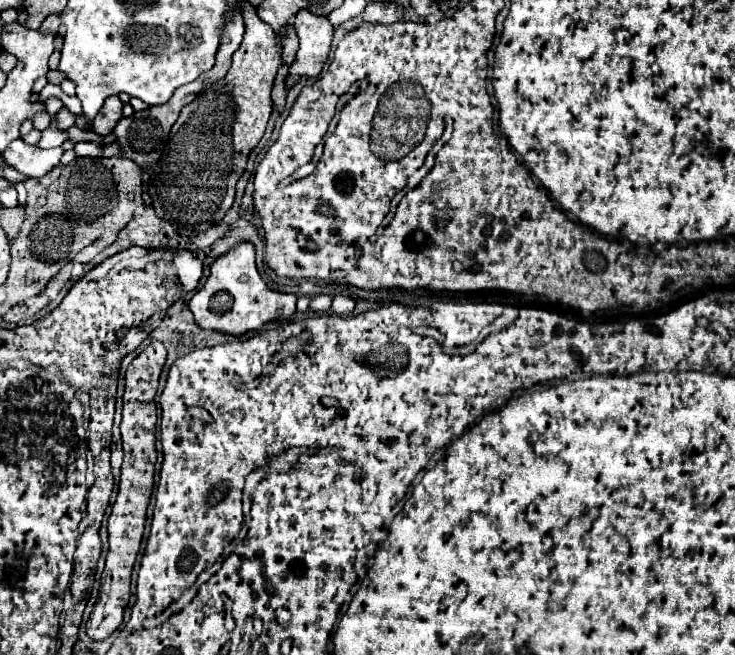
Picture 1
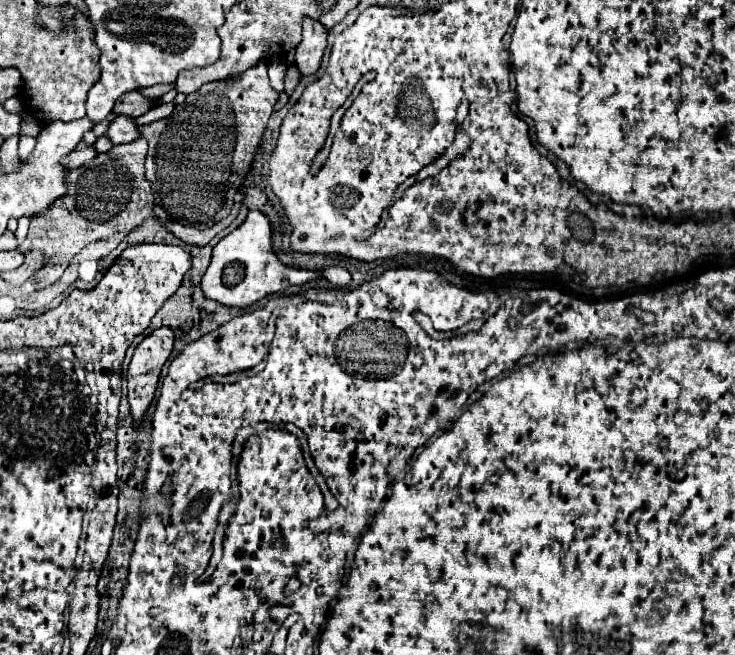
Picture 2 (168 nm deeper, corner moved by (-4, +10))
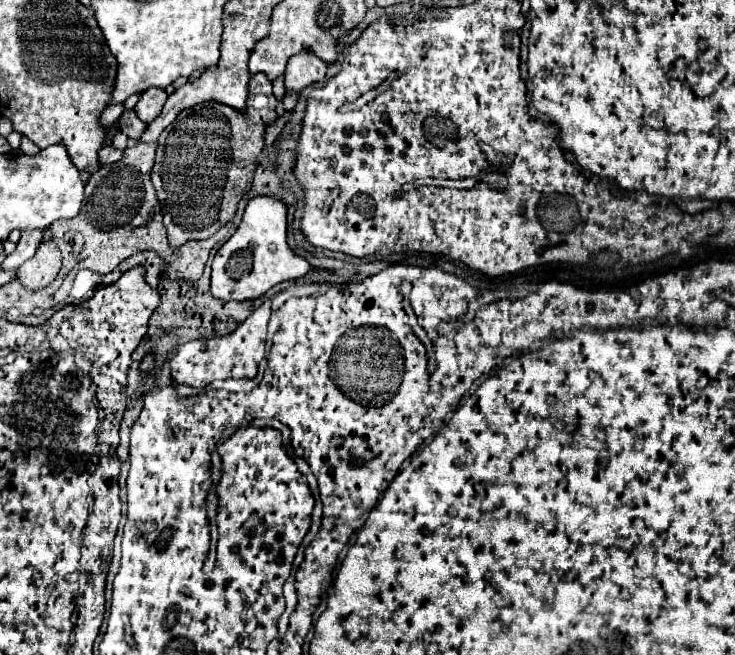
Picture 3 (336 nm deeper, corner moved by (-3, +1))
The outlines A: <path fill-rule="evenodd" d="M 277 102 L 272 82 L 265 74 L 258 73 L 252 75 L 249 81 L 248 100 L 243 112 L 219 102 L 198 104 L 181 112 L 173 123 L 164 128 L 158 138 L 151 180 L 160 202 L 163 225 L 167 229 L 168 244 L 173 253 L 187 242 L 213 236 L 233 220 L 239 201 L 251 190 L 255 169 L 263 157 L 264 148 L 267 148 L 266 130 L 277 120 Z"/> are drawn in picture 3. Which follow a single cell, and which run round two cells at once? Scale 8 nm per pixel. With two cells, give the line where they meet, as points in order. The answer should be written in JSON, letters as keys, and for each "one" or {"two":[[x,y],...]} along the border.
{"A":"one"}

